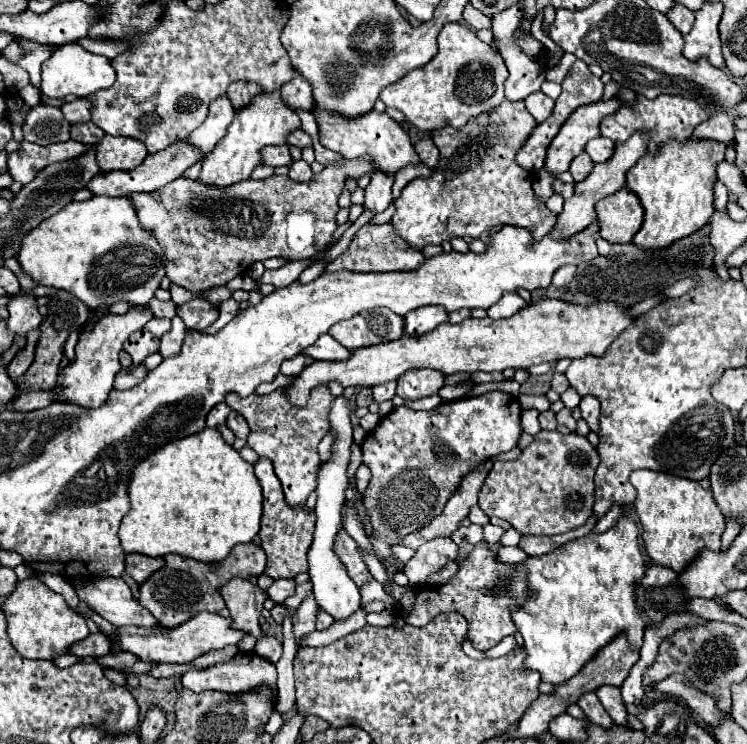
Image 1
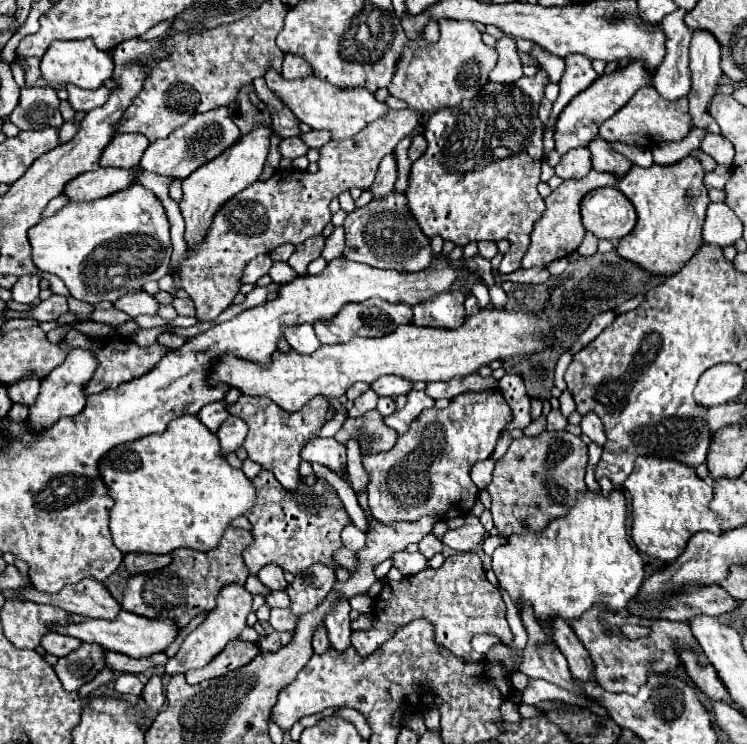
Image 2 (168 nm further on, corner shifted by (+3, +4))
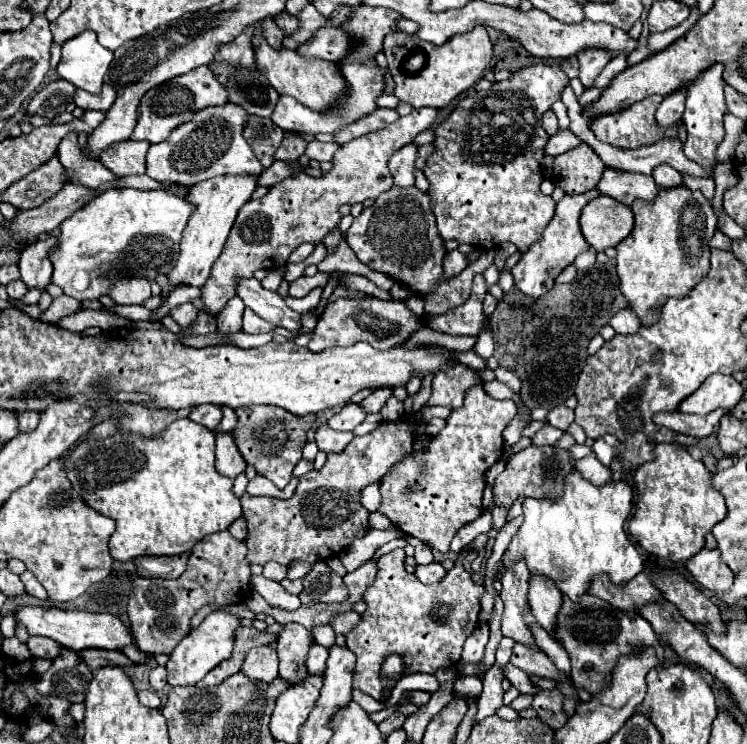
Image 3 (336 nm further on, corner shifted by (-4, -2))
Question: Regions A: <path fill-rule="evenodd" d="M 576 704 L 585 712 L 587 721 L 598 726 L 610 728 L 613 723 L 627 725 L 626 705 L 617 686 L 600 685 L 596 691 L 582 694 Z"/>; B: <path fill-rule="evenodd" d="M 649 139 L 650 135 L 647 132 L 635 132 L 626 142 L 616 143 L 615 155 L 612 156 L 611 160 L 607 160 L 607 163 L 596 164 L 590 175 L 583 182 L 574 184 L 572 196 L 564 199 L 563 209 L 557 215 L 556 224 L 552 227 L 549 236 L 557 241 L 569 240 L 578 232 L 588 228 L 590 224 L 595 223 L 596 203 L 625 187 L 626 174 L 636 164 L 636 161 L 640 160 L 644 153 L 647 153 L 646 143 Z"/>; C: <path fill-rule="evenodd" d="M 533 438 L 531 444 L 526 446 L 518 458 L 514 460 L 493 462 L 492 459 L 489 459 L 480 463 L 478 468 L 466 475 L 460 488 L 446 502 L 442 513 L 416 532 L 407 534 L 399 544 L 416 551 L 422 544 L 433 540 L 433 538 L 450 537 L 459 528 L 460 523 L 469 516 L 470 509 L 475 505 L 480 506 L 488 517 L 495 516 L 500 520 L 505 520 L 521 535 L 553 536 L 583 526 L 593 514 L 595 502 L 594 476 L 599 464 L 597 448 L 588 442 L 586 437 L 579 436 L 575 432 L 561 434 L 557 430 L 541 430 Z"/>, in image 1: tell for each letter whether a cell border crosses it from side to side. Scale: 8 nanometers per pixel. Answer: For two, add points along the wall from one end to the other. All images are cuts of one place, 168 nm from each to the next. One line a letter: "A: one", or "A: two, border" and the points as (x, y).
A: two, border (595, 691), (597, 699), (613, 722)
B: one
C: two, border (493, 462), (477, 494), (478, 504)

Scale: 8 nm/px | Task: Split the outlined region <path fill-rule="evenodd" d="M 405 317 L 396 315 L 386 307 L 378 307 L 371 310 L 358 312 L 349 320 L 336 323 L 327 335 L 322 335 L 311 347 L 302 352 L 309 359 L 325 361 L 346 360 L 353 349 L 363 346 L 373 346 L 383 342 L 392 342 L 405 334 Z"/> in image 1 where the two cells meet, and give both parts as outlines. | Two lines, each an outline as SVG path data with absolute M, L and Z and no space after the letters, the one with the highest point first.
M378 307L358 312L349 320L336 323L329 334L344 348L353 350L397 340L405 334L404 328L405 317L386 307Z
M329 333L322 335L311 347L305 348L302 352L309 359L325 361L346 360L350 356L351 350L344 348Z

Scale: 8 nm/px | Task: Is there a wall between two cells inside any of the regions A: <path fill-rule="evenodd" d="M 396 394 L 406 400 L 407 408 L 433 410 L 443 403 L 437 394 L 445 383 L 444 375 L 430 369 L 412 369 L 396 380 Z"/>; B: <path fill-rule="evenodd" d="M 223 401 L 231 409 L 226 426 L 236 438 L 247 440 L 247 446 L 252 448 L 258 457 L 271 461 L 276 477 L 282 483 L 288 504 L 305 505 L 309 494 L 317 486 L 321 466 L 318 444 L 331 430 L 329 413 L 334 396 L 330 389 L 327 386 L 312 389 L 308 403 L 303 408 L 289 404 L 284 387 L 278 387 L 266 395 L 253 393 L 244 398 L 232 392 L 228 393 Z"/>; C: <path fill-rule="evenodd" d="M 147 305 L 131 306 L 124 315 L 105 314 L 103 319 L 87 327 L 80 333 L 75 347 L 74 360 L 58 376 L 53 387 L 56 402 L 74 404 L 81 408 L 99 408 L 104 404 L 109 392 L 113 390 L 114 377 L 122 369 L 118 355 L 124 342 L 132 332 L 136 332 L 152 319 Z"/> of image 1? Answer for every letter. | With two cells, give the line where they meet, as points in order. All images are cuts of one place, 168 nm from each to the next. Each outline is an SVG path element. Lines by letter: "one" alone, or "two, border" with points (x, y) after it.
A: two, border (436, 393), (416, 399), (409, 398), (406, 401)
B: two, border (231, 411), (236, 411), (245, 420), (249, 427), (247, 439)
C: one

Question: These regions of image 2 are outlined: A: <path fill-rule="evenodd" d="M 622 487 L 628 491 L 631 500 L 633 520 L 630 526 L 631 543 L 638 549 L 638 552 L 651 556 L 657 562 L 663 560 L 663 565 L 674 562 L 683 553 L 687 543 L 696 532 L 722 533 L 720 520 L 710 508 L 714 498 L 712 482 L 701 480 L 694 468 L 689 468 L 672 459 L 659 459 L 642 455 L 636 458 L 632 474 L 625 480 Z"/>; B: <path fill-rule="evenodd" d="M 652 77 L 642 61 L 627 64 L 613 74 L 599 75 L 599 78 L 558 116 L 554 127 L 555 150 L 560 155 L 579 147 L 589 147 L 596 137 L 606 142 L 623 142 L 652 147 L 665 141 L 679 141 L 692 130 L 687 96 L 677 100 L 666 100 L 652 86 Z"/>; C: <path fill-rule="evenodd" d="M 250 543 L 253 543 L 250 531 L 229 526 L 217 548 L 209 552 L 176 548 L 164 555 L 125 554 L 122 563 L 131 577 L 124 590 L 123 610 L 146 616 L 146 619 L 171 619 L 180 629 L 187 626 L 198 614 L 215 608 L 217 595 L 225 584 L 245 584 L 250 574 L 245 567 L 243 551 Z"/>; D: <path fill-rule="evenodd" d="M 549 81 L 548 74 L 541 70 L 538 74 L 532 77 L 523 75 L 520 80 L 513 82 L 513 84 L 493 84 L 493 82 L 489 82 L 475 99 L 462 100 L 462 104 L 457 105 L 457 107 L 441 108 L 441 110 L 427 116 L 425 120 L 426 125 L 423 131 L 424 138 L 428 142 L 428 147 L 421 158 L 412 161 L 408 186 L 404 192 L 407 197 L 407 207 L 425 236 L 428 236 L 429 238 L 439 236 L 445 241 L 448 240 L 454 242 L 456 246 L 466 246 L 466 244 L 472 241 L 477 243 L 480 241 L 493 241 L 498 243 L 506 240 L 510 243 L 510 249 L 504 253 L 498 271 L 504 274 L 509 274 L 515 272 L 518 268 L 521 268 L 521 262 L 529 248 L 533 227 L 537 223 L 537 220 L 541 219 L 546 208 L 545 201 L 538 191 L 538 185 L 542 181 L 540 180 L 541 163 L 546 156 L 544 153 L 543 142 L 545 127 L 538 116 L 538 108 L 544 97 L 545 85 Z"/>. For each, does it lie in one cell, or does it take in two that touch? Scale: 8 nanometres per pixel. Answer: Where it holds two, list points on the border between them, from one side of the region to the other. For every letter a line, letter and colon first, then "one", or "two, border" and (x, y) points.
A: one
B: two, border (650, 84), (641, 87), (618, 110), (606, 118), (598, 126), (598, 136)
C: two, border (170, 554), (171, 561), (166, 565), (156, 570), (131, 575)
D: one

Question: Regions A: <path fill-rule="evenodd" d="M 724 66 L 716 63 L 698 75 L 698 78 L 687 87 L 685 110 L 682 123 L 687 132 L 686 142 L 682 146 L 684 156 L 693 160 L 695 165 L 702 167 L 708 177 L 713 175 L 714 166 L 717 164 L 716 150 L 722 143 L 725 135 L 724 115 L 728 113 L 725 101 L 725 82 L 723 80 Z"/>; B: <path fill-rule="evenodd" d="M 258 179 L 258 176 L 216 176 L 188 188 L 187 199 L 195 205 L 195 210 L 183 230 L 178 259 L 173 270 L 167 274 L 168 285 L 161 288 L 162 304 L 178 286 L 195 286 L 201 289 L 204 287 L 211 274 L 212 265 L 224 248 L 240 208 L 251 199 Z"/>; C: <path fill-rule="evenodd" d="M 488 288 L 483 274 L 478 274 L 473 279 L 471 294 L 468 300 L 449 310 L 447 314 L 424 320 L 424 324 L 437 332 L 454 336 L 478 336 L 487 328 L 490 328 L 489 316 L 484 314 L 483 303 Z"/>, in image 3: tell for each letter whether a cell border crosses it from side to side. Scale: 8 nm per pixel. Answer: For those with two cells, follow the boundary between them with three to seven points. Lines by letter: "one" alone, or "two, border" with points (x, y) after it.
A: one
B: one
C: one

